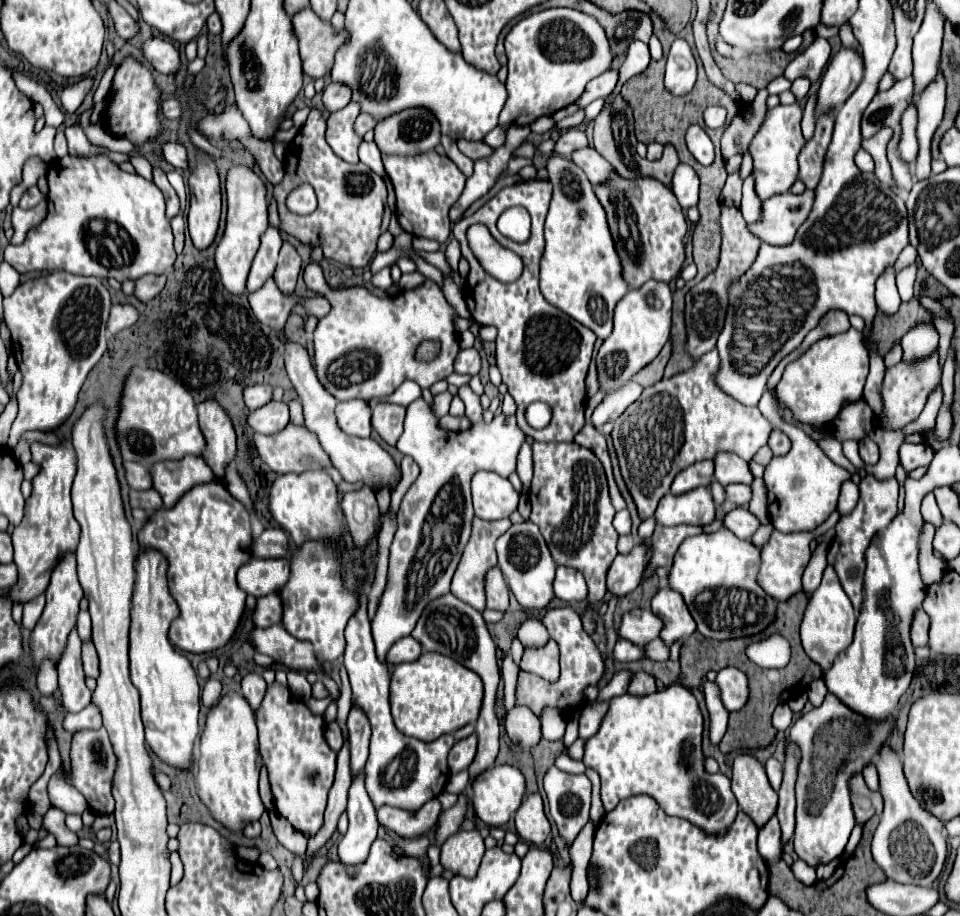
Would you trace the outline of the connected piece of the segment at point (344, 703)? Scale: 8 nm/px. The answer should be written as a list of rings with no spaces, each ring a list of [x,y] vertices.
[[[343,666],[340,668],[340,677],[341,677],[341,694],[339,699],[337,700],[338,706],[338,715],[337,715],[337,723],[342,730],[343,740],[348,736],[348,728],[347,728],[347,717],[352,708],[351,698],[352,691],[348,679],[347,671]]]

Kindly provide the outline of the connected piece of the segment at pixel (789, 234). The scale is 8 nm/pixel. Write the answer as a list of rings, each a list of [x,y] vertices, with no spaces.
[[[806,190],[802,194],[776,194],[762,202],[762,214],[756,224],[748,224],[748,230],[758,236],[758,240],[784,246],[794,240],[796,230],[808,218],[814,202],[814,192]]]

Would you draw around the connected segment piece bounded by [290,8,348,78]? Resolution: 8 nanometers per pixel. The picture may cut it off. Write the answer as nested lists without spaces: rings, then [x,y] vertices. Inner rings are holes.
[[[302,8],[292,20],[292,30],[302,48],[300,58],[304,60],[304,72],[312,78],[324,78],[332,70],[334,52],[348,38],[344,30],[332,34],[330,22],[320,20],[310,8]]]

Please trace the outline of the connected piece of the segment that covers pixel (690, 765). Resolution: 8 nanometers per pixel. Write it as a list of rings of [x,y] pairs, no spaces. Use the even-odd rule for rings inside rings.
[[[672,684],[662,692],[654,692],[650,696],[632,696],[622,694],[610,700],[610,710],[592,738],[586,742],[584,764],[598,770],[602,778],[602,802],[606,812],[616,808],[616,804],[624,798],[636,794],[652,796],[670,816],[684,818],[704,830],[706,834],[722,834],[730,828],[738,814],[738,802],[730,790],[730,780],[724,774],[706,774],[704,772],[704,756],[702,756],[702,730],[704,720],[698,708],[696,698],[690,690],[680,684]]]

